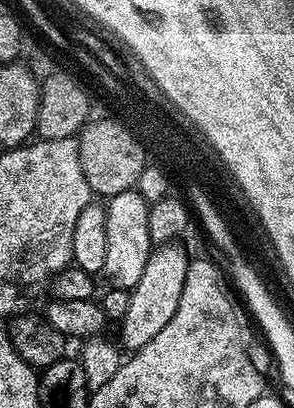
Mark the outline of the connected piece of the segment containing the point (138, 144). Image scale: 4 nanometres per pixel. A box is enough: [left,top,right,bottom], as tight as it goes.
[78,118,146,198]

